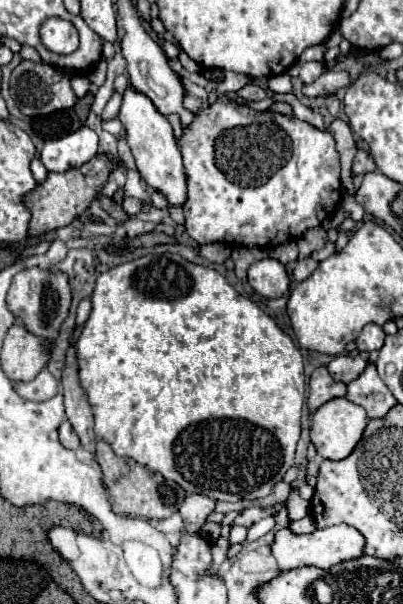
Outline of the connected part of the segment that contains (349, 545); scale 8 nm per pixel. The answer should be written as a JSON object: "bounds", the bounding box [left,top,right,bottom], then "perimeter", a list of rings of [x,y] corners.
{"bounds":[272,525,366,571],"perimeter":[[[334,525],[334,527],[326,527],[326,529],[316,529],[308,535],[292,535],[288,529],[280,529],[280,531],[276,531],[276,539],[272,543],[272,553],[282,571],[290,571],[296,567],[306,567],[306,565],[314,565],[314,567],[326,571],[332,565],[338,565],[348,559],[358,559],[360,555],[364,555],[364,545],[366,545],[366,541],[364,541],[362,533],[358,533],[358,529],[354,529],[350,525]]]}

